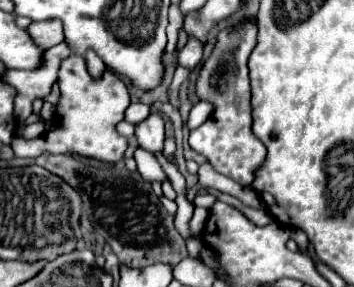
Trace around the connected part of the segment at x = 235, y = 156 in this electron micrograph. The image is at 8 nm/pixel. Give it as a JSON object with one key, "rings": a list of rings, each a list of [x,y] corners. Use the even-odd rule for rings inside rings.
{"rings":[[[248,19],[244,25],[236,29],[222,29],[218,33],[216,47],[210,57],[204,61],[198,79],[196,79],[196,95],[202,101],[214,105],[208,121],[190,133],[190,147],[204,155],[212,167],[234,179],[240,185],[250,185],[254,179],[254,171],[262,165],[266,147],[252,133],[252,105],[250,105],[250,77],[248,77],[248,57],[256,47],[256,21]]]}

